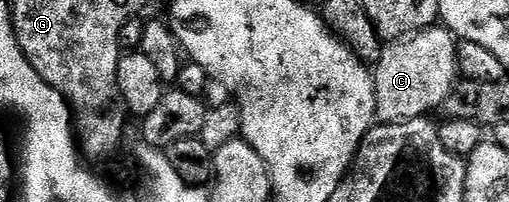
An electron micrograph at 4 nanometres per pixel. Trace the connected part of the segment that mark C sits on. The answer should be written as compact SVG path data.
M433 25L416 31L412 35L403 35L383 44L380 59L374 65L376 80L376 118L381 124L406 122L411 119L431 116L431 111L439 112L444 106L446 97L450 97L453 87L458 82L456 65L456 44L458 40L447 27Z

